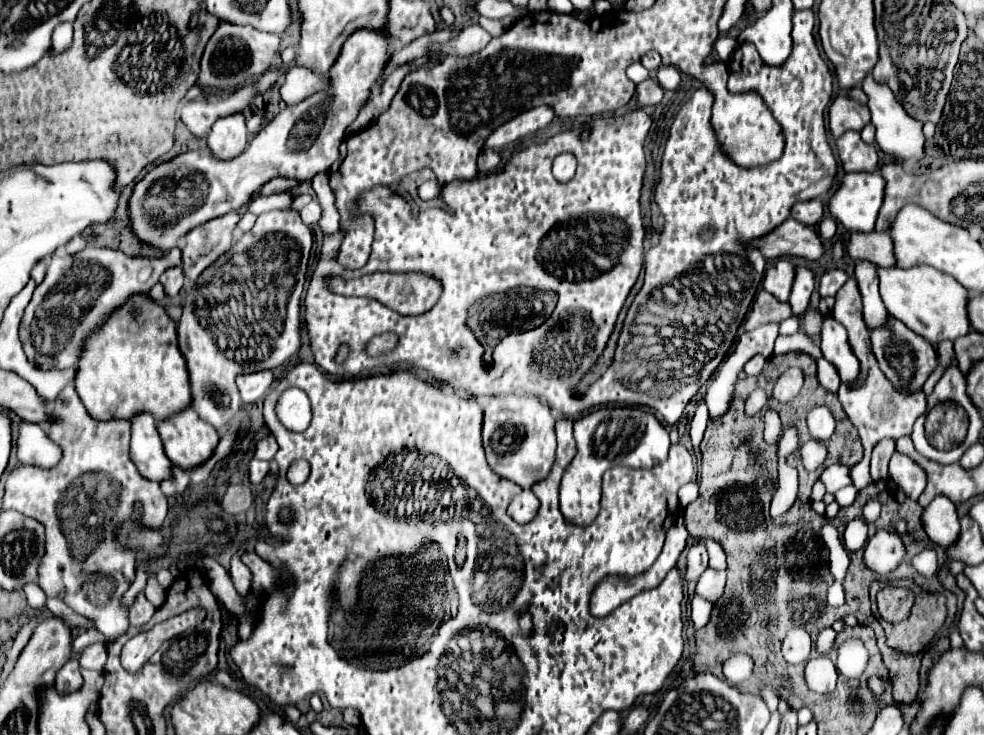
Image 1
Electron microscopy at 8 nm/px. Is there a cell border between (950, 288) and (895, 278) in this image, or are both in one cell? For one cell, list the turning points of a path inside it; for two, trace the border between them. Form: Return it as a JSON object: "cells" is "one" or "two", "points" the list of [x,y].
{"cells":"one","points":[[949,289]]}

